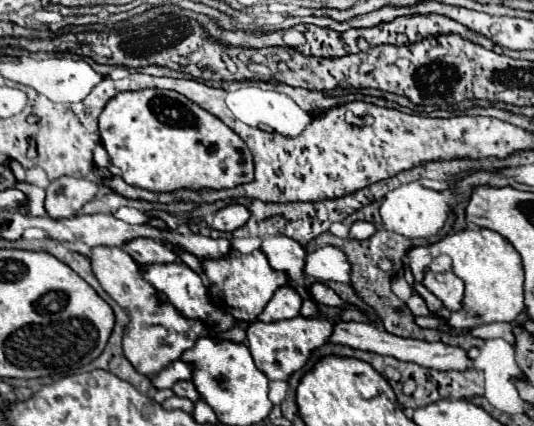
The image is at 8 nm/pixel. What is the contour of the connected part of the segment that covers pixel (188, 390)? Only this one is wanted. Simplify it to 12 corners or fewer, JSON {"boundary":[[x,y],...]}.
{"boundary":[[176,381],[172,387],[178,397],[192,403],[200,401],[192,381]]}

